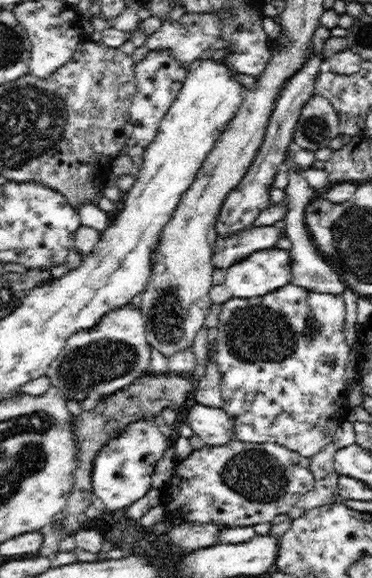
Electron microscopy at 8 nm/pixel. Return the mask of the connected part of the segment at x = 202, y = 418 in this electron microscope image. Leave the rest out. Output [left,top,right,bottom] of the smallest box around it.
[186,403,235,447]

